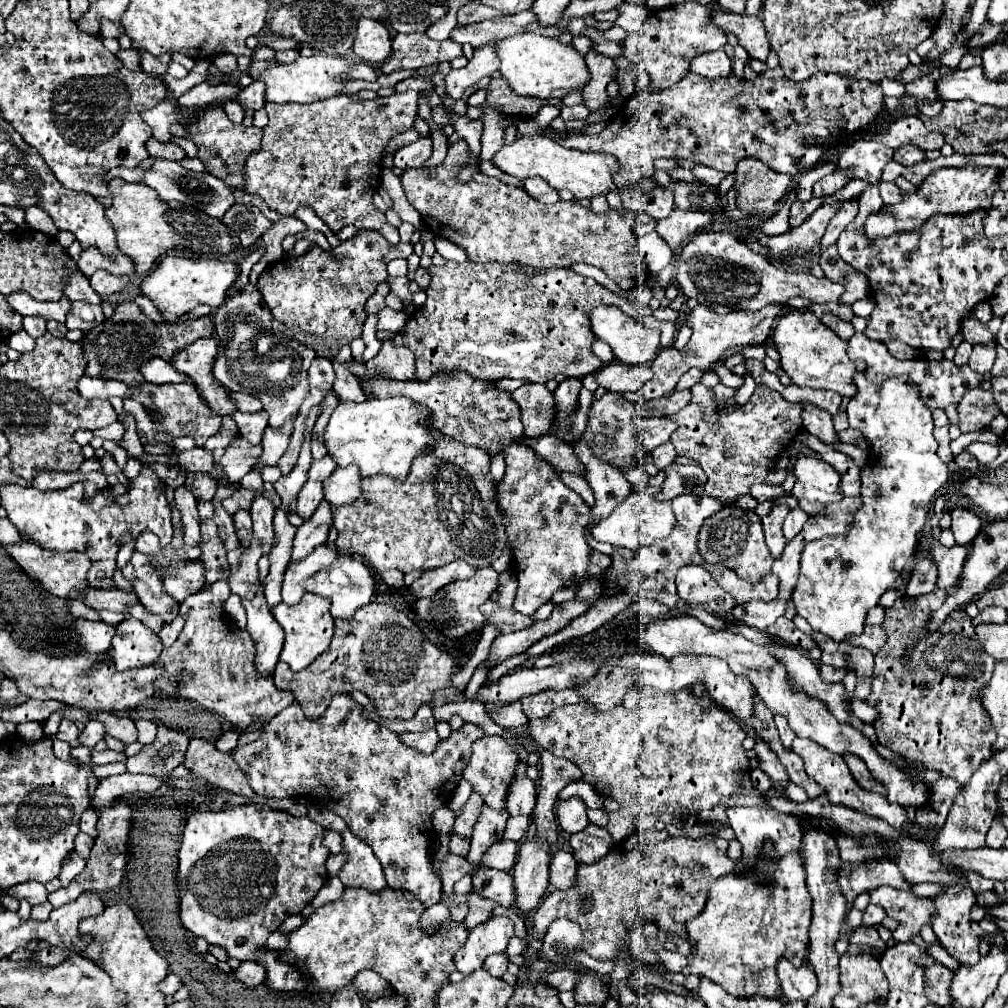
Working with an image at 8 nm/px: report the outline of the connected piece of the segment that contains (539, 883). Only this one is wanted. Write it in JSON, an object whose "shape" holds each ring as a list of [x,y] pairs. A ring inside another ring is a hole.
{"shape":[[[535,836],[521,844],[519,860],[513,866],[513,882],[519,912],[527,914],[537,908],[549,886],[549,852],[545,840]]]}

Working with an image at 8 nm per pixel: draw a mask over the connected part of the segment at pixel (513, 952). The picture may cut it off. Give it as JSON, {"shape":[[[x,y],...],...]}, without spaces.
{"shape":[[[513,936],[507,946],[506,953],[509,956],[516,956],[522,954],[525,950],[528,941],[526,939],[521,939],[517,936]]]}

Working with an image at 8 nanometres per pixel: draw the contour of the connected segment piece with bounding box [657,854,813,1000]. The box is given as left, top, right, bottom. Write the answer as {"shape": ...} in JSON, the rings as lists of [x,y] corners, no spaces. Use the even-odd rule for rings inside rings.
{"shape":[[[789,854],[789,856],[781,858],[779,864],[777,864],[777,878],[775,878],[773,882],[753,882],[753,878],[749,878],[747,874],[741,874],[741,876],[729,874],[729,876],[723,876],[723,878],[718,879],[702,874],[699,876],[703,878],[703,880],[701,880],[701,887],[709,887],[709,890],[705,910],[703,910],[699,916],[691,918],[691,920],[685,924],[685,926],[687,926],[687,940],[689,940],[689,944],[693,944],[693,952],[691,952],[691,956],[689,956],[689,962],[687,962],[687,966],[685,966],[679,974],[671,974],[671,972],[667,972],[667,970],[663,970],[663,968],[657,968],[657,970],[663,972],[671,982],[679,982],[679,984],[685,988],[685,992],[691,994],[691,996],[697,996],[697,994],[699,994],[699,982],[701,982],[703,978],[707,978],[707,980],[719,984],[727,994],[731,994],[731,996],[735,996],[735,998],[751,998],[751,996],[757,996],[757,994],[759,994],[759,996],[765,996],[765,998],[771,998],[771,1000],[781,1000],[783,994],[781,994],[781,984],[779,984],[779,978],[777,978],[777,962],[779,962],[781,958],[787,958],[793,966],[801,966],[801,964],[803,964],[803,958],[805,958],[805,954],[807,954],[807,944],[809,944],[809,922],[811,922],[811,902],[813,902],[813,898],[811,898],[811,894],[809,894],[809,890],[807,890],[807,884],[805,884],[805,866],[803,866],[801,856],[799,856],[799,854]]]}

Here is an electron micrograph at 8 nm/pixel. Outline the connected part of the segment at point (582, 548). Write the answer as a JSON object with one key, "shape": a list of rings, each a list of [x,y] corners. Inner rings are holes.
{"shape":[[[511,442],[505,446],[507,472],[497,486],[499,508],[509,516],[507,534],[515,556],[515,576],[519,582],[515,610],[531,616],[573,576],[601,574],[611,566],[611,556],[599,554],[585,542],[585,528],[591,520],[589,506],[567,488],[557,472],[533,450]]]}

